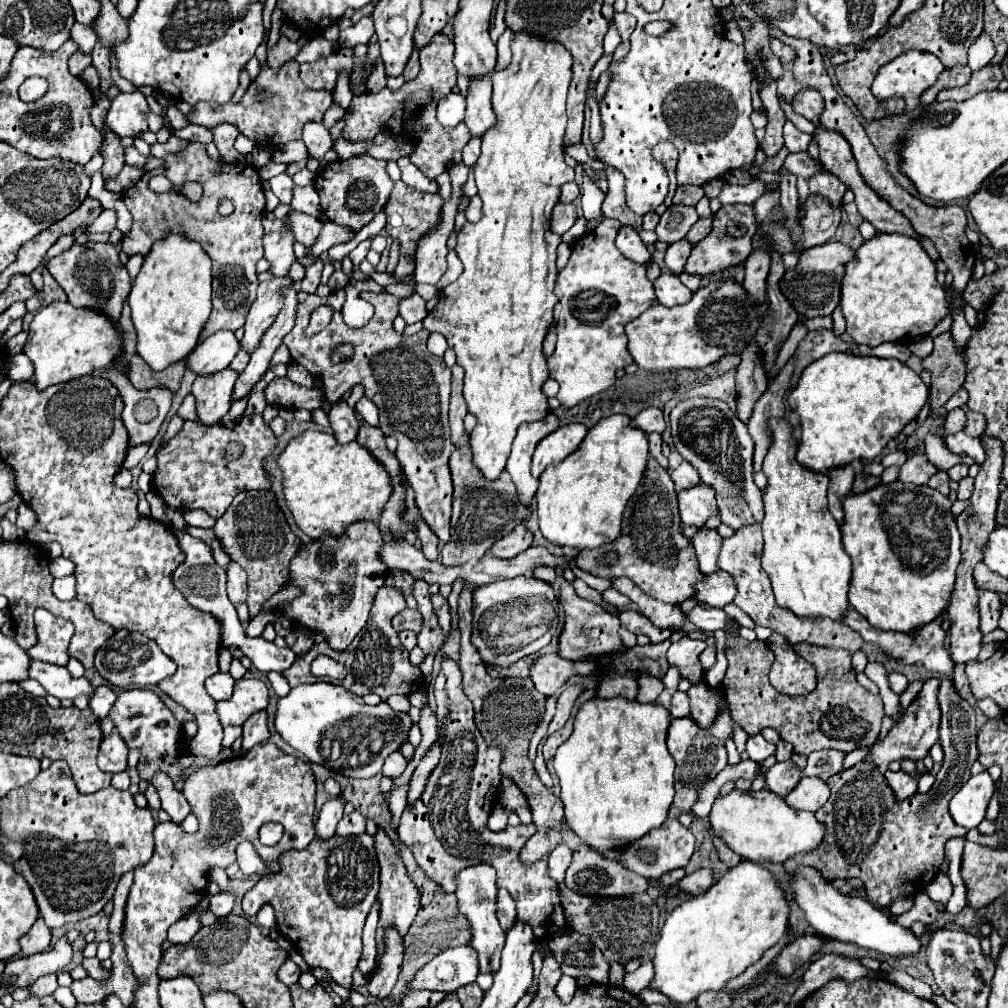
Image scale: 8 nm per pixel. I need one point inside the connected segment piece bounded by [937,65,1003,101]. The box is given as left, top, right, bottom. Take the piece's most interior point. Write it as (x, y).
(989, 77)

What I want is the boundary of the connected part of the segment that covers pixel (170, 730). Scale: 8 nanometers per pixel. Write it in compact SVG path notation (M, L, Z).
M131 689L125 691L117 697L115 705L109 711L109 719L113 721L117 733L123 737L123 741L127 743L129 749L139 749L139 763L137 763L137 771L139 777L147 783L153 781L155 773L165 773L173 783L183 781L183 765L179 763L179 759L189 753L185 743L185 733L181 729L181 723L173 717L173 713L161 703L161 699L149 691L149 689Z

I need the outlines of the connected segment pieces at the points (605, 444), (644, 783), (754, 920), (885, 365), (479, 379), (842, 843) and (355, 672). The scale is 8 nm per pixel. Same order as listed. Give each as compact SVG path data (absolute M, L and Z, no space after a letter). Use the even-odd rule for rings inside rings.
M611 415L607 419L601 419L595 427L589 429L579 451L571 453L571 457L567 457L563 463L547 467L539 477L539 489L535 493L539 529L543 537L553 545L581 551L581 549L597 549L619 537L623 509L643 477L649 455L647 435L641 429L631 427L629 423L631 419L627 415Z
M595 697L581 705L571 737L557 749L553 765L561 781L565 823L575 835L579 835L591 849L595 849L603 857L615 857L615 853L625 849L631 841L637 841L651 829L657 829L667 819L669 807L673 803L675 771L675 761L665 745L669 721L669 711L657 703L641 705L623 697Z
M741 861L739 865L731 867L709 891L687 899L671 911L655 947L655 975L649 989L661 991L669 1001L681 1005L695 1001L705 991L721 991L729 979L741 975L749 965L757 963L761 955L787 931L787 925L789 905L771 873L751 861Z
M839 351L827 353L803 369L797 387L787 397L791 409L799 415L801 421L797 461L809 469L813 469L813 465L819 465L819 469L825 471L831 467L843 467L853 459L873 461L883 451L883 447L897 433L901 433L901 429L911 419L919 415L927 397L929 397L929 389L921 381L921 377L897 359L859 357L859 355L839 353Z
M517 33L511 43L513 61L505 71L491 73L493 109L497 123L483 135L481 155L475 165L475 183L483 201L479 223L465 223L457 235L455 253L463 263L461 277L441 291L435 309L425 317L425 329L439 331L447 337L449 347L457 353L457 363L465 369L465 401L469 413L477 417L469 445L475 467L487 481L499 479L505 469L511 443L521 423L547 417L549 403L541 385L549 377L547 359L541 343L553 321L557 297L553 293L557 281L557 247L561 237L549 229L551 209L559 201L561 185L573 181L573 169L565 165L563 133L567 127L565 99L571 83L571 53L557 43Z
M941 679L939 705L939 741L945 751L945 761L937 773L935 781L939 783L933 785L933 791L925 795L915 793L897 803L883 773L871 761L857 763L855 767L837 773L827 781L831 789L829 801L815 813L817 821L825 825L825 837L819 843L819 849L815 849L815 853L803 853L803 857L793 857L789 863L783 863L785 869L793 869L795 863L799 863L817 867L827 881L859 877L865 883L869 901L883 905L883 909L897 897L913 897L927 889L943 863L945 843L967 833L951 821L947 805L971 777L971 765L979 757L975 711L959 697L951 679Z
M381 587L377 597L375 597L375 603L373 603L367 627L353 639L353 643L349 645L349 651L337 653L323 641L323 643L315 645L307 655L299 657L287 669L287 673L283 673L285 679L289 681L291 687L297 687L301 683L315 683L315 681L319 681L311 673L311 661L321 653L321 655L329 655L331 659L335 659L335 661L339 661L339 663L343 663L347 667L347 677L343 681L335 681L335 683L343 685L347 691L351 691L351 693L355 693L359 697L363 697L367 693L377 693L383 701L387 701L391 695L411 695L411 693L419 691L421 685L425 683L425 677L423 677L423 673L417 667L411 665L411 661L407 657L409 655L407 649L403 649L397 631L391 627L391 619L399 611L403 611L405 607L407 605L405 605L405 599L403 599L399 589Z

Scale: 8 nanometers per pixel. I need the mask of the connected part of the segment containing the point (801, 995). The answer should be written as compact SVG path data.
M833 953L823 955L807 967L803 981L797 987L791 1003L805 1001L813 991L817 991L819 987L823 987L825 983L829 983L833 979L843 979L847 983L853 983L867 975L875 975L875 971L863 967L859 963L859 959L849 959L849 957L841 957L841 955L833 955Z

